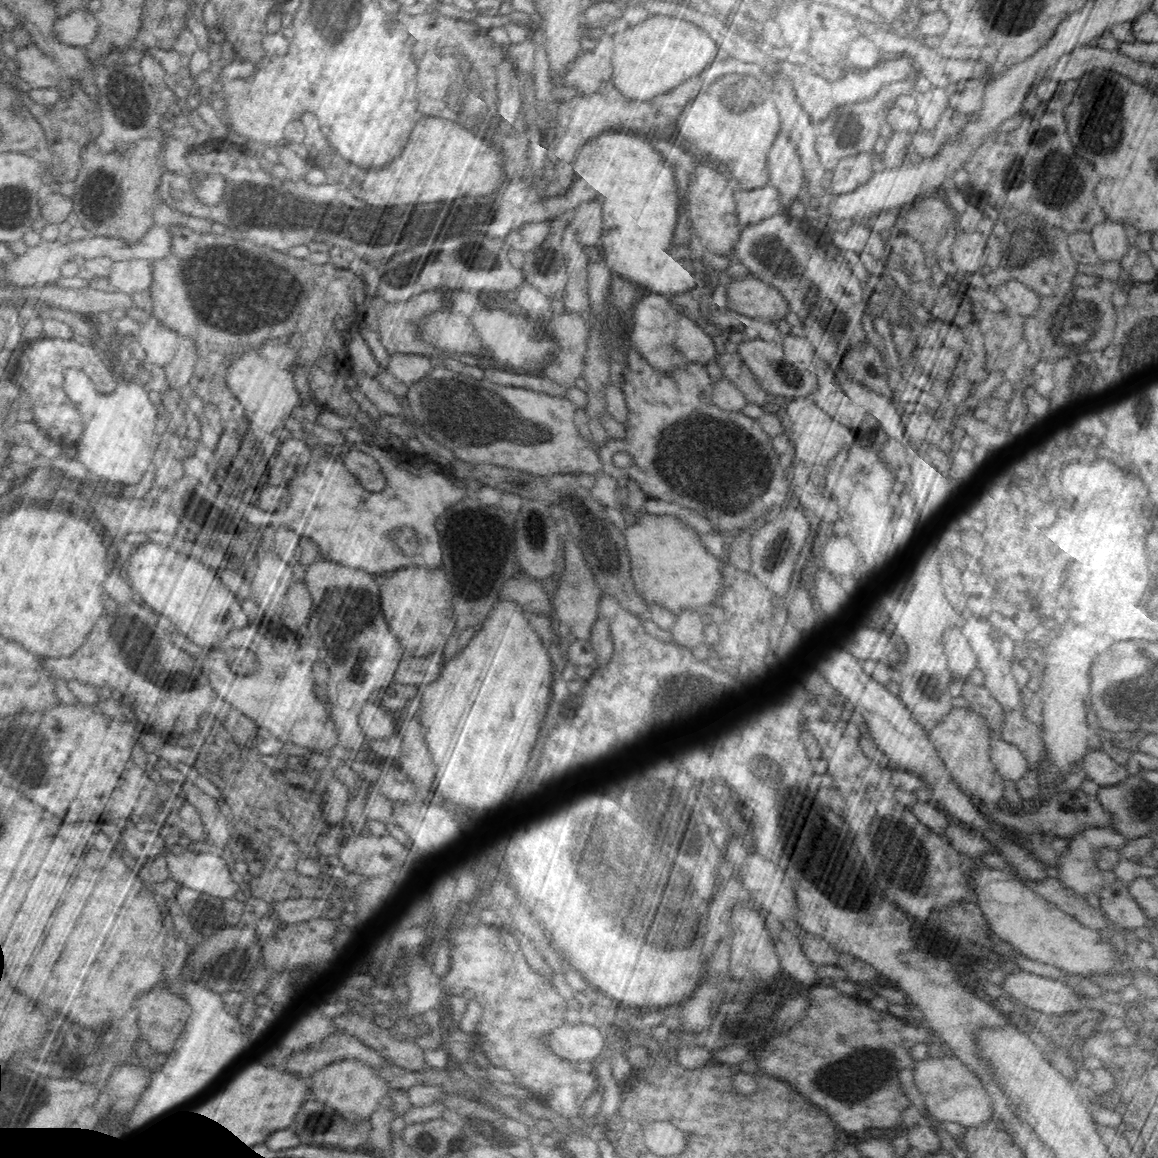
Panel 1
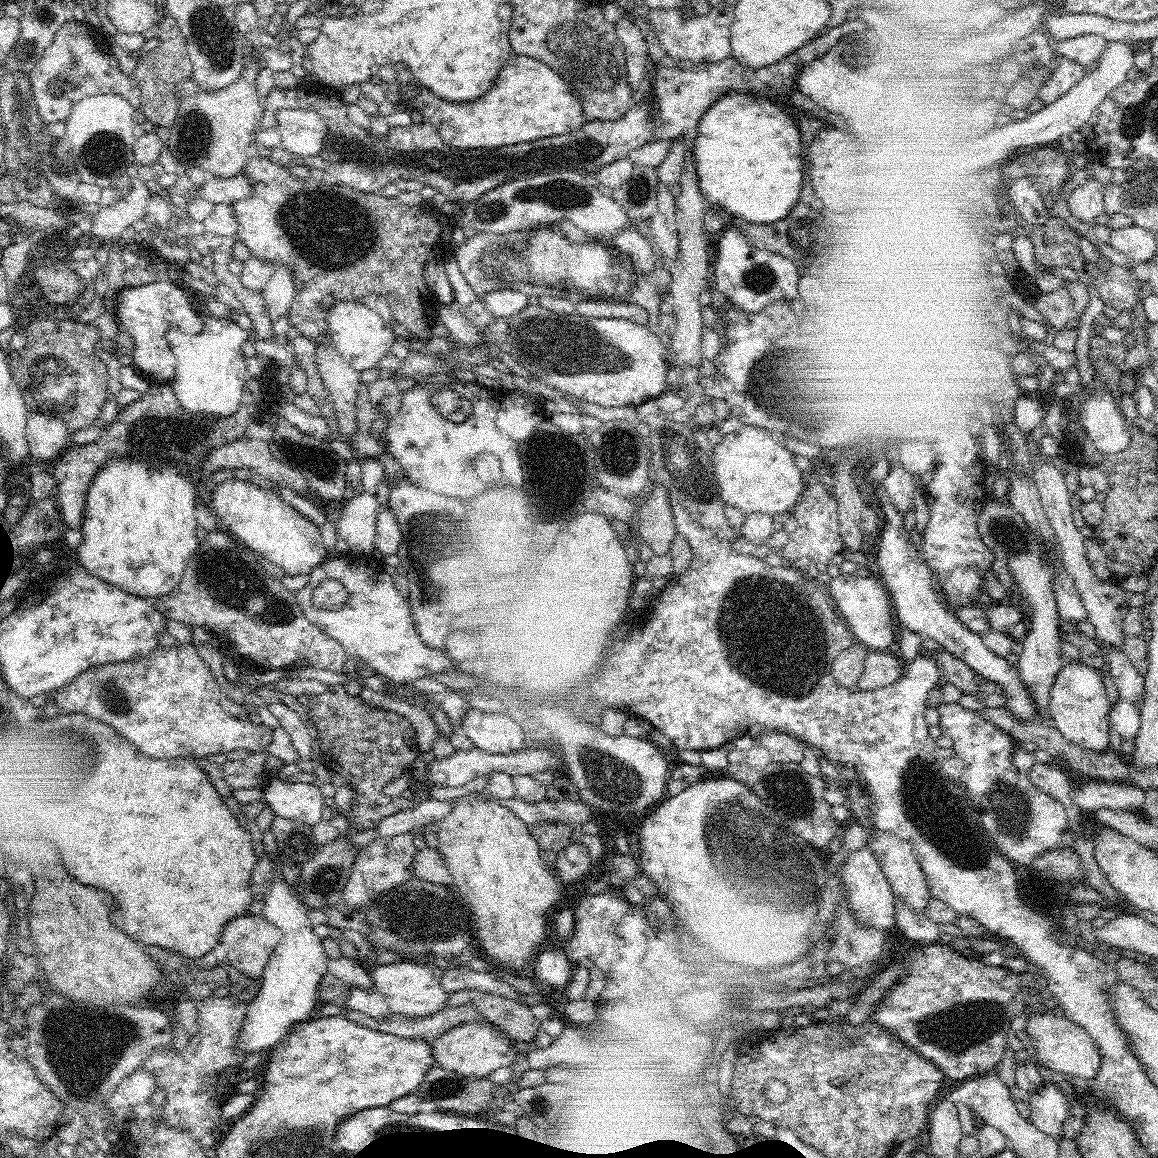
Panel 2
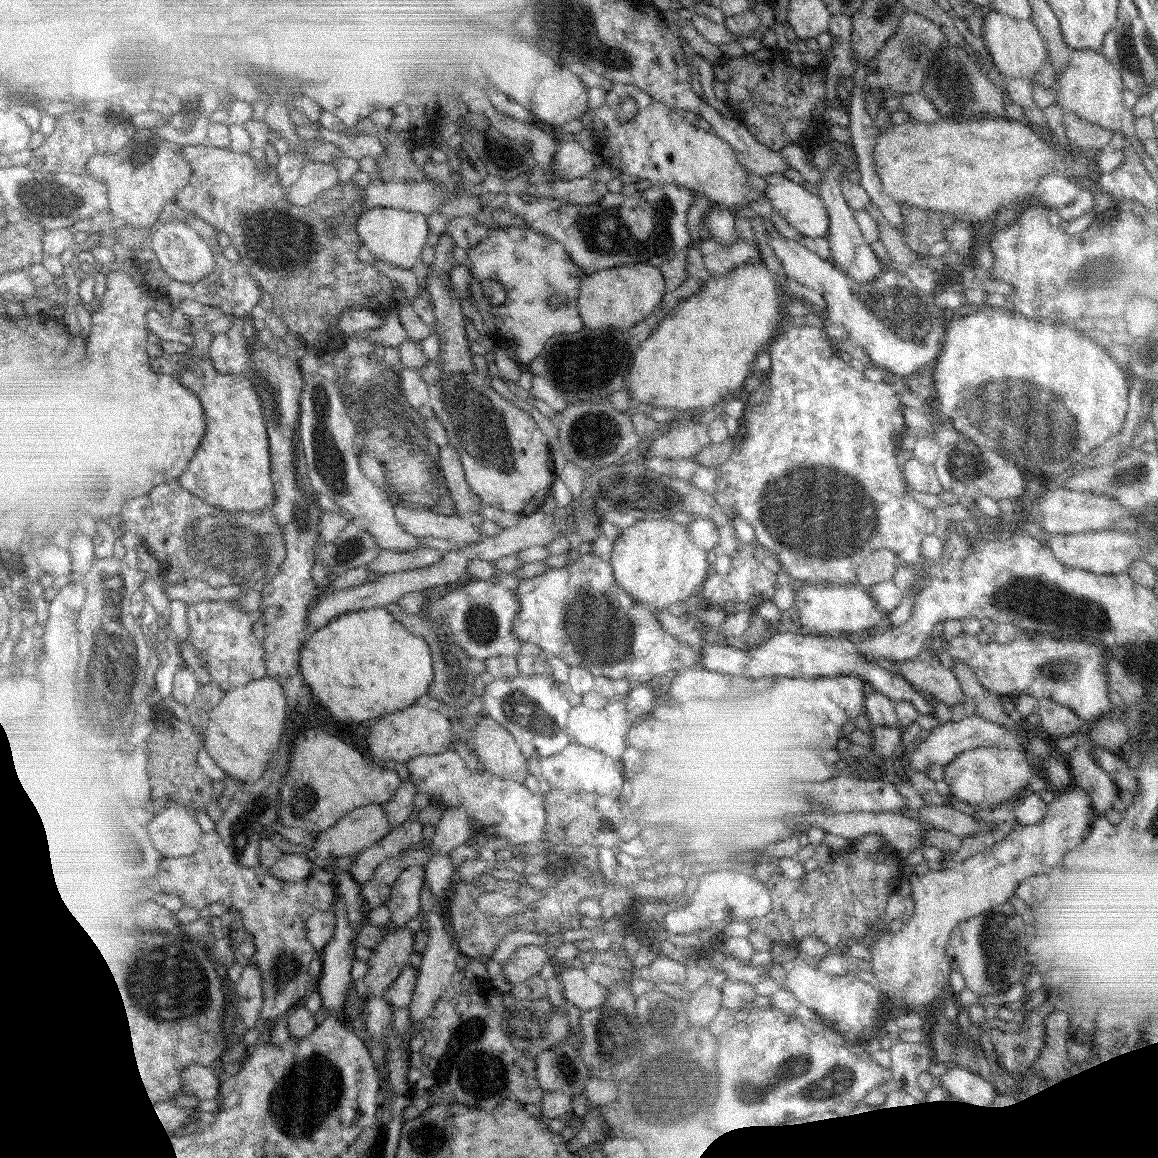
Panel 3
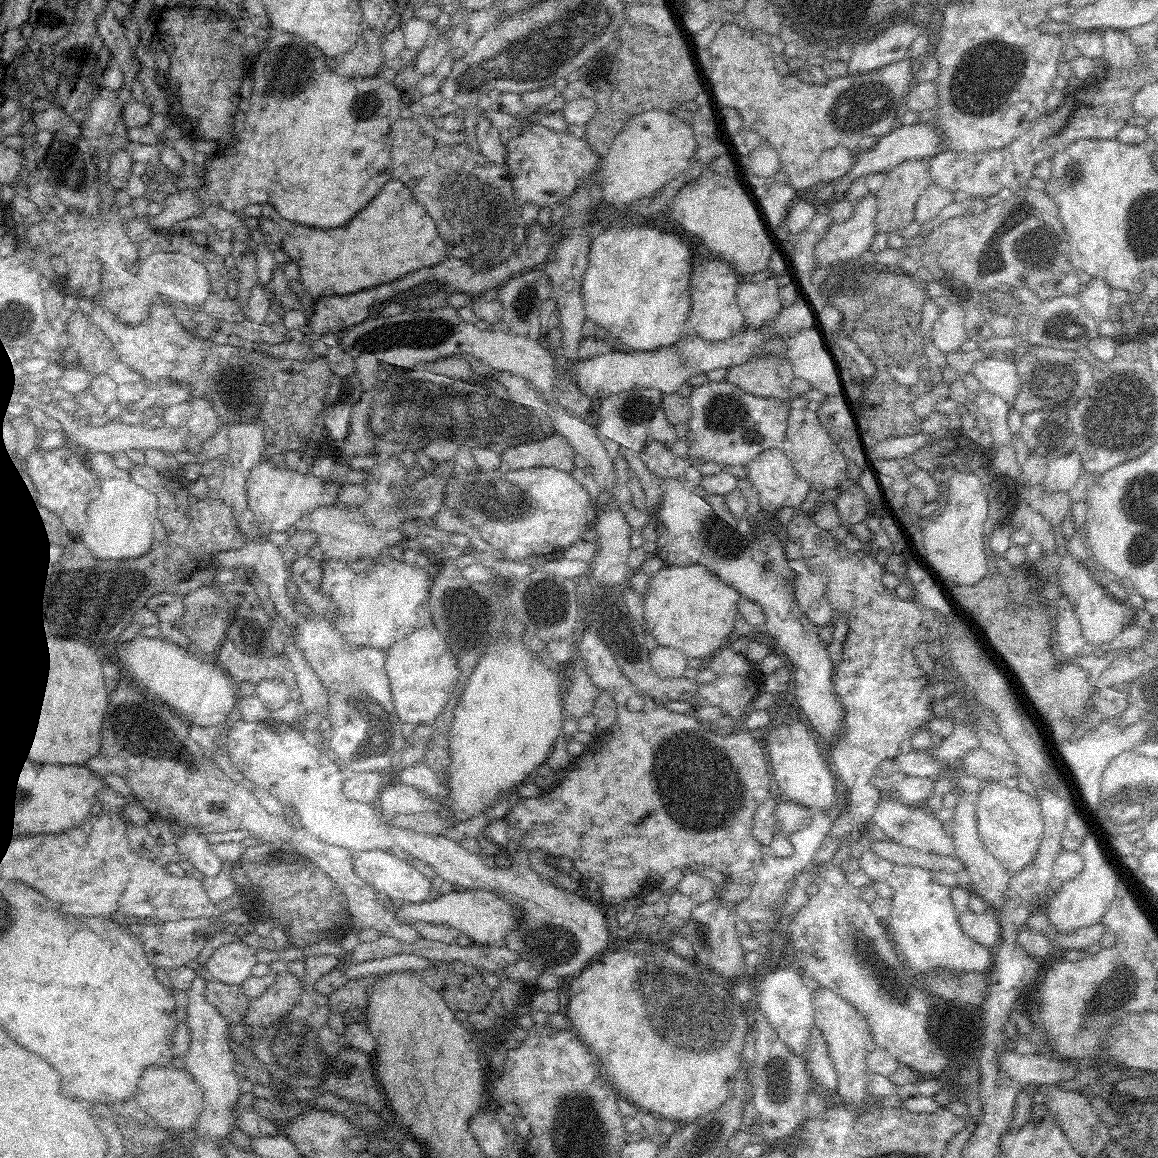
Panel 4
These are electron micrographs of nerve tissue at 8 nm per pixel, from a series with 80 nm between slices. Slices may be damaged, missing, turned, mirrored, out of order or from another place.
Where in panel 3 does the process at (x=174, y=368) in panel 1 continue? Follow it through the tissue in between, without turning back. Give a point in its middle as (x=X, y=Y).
(x=317, y=179)

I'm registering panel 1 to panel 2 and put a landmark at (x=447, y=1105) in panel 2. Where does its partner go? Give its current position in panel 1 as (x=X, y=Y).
(x=329, y=1138)

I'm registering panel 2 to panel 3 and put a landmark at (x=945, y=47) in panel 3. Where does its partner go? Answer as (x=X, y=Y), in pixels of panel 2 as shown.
(x=384, y=917)

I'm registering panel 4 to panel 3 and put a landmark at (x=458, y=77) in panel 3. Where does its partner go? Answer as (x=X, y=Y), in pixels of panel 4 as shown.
(x=153, y=617)

